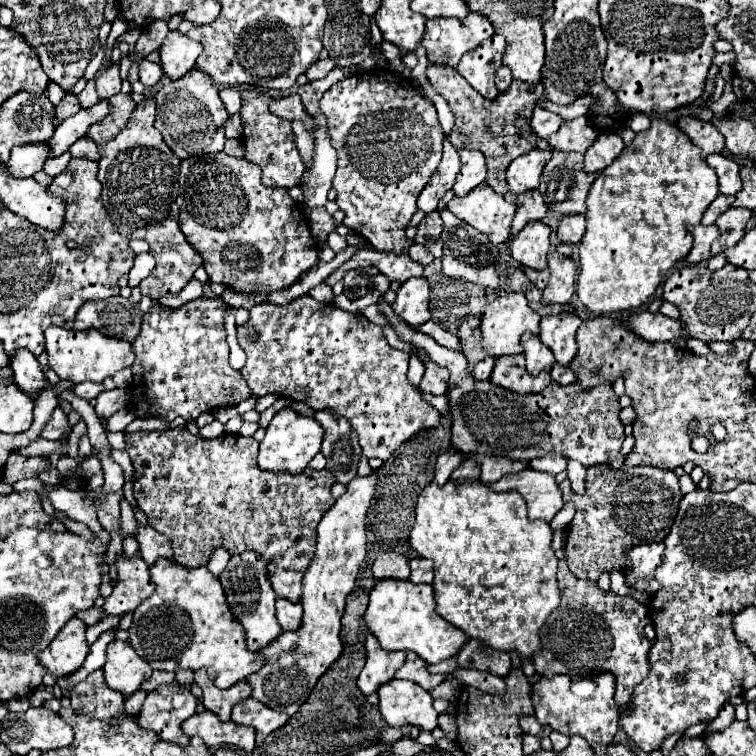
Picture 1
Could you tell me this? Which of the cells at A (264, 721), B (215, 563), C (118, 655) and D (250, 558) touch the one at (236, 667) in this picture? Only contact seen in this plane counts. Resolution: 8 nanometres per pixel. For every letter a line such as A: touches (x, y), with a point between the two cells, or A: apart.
A: apart
B: touches (210, 571)
C: touches (140, 655)
D: touches (234, 618)

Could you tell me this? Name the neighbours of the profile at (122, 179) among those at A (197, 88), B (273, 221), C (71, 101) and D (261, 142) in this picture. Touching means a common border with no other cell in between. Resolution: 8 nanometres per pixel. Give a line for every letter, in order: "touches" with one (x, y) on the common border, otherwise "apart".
A: touches (159, 130)
B: touches (178, 217)
C: apart
D: apart

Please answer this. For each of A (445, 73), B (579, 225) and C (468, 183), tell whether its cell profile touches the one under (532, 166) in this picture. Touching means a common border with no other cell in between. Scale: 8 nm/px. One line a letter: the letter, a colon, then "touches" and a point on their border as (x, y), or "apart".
A: touches (509, 164)
B: apart
C: apart

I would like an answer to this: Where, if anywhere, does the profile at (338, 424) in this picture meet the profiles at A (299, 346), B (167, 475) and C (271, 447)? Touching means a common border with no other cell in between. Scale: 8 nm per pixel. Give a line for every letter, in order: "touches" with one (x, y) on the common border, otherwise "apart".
A: touches (348, 422)
B: touches (331, 473)
C: touches (323, 432)

